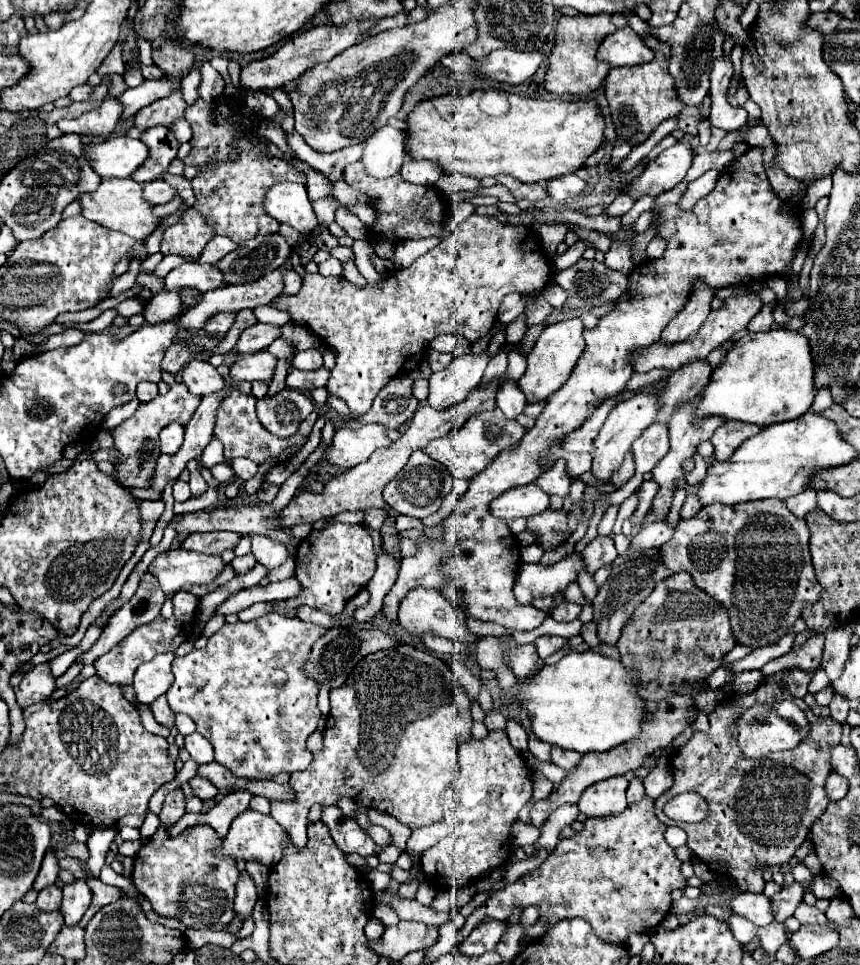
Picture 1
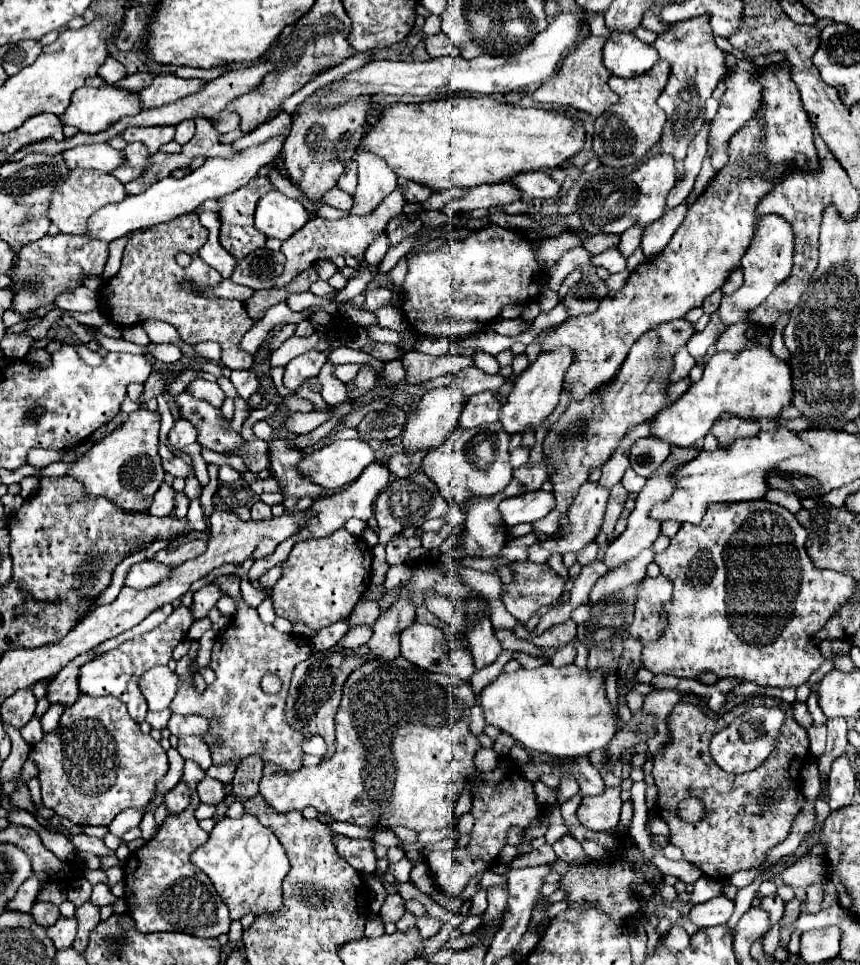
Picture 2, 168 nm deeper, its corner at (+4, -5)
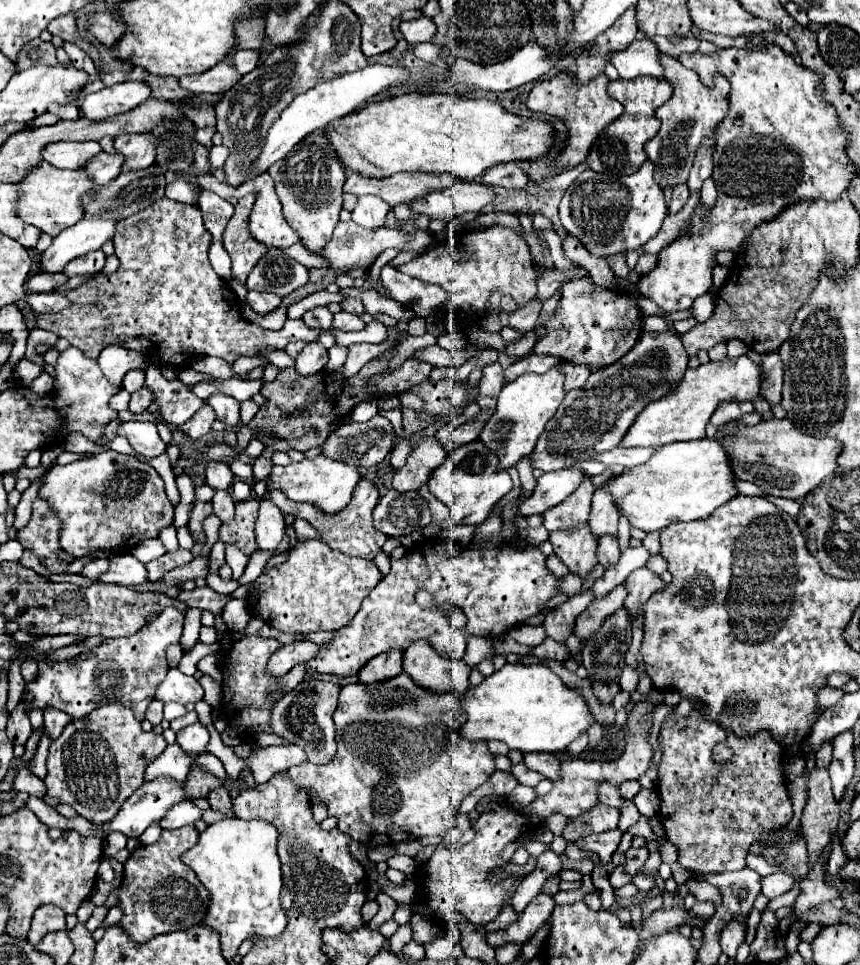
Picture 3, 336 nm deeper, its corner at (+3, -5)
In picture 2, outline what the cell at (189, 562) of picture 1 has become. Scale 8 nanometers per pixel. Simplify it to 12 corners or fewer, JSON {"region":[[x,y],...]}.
{"region":[[158,560],[134,564],[126,586],[146,590],[172,574]]}

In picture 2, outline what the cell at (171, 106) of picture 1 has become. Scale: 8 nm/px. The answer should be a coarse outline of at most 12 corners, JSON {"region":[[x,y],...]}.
{"region":[[176,126],[128,128],[126,142],[144,142],[152,154],[174,140]]}

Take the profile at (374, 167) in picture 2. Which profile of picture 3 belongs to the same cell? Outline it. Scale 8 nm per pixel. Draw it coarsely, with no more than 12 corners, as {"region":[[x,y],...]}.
{"region":[[361,196],[353,220],[369,230],[385,226],[391,206]]}

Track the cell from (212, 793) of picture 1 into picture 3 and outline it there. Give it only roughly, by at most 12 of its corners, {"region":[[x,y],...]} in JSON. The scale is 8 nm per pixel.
{"region":[[227,788],[209,792],[207,802],[217,812],[233,808]]}

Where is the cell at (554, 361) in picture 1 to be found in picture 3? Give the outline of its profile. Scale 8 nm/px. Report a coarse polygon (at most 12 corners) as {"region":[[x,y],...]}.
{"region":[[559,364],[503,386],[479,434],[511,470],[565,398]]}

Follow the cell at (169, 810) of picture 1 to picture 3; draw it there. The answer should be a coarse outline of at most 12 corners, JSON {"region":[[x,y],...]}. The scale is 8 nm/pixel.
{"region":[[193,766],[187,776],[187,796],[207,798],[223,780]]}

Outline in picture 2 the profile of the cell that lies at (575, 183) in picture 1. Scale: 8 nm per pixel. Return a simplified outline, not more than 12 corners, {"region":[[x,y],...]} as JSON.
{"region":[[524,172],[514,184],[530,198],[556,198],[562,186],[544,172]]}

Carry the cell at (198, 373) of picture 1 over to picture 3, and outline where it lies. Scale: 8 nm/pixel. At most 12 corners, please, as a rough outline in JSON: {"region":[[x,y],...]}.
{"region":[[225,394],[207,400],[217,420],[227,426],[241,422],[239,402]]}

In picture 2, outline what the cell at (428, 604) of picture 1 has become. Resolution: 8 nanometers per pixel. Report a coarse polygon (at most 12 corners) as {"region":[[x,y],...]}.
{"region":[[414,622],[402,630],[412,664],[470,680],[472,654],[442,628]]}

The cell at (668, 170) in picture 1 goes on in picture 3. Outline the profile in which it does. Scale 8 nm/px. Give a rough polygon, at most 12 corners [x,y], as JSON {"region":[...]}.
{"region":[[649,160],[631,176],[585,170],[565,190],[565,232],[597,258],[659,232]]}

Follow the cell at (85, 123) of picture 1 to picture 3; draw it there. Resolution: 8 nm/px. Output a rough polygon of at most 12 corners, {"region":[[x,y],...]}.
{"region":[[119,82],[89,94],[83,114],[105,120],[151,96],[145,82]]}

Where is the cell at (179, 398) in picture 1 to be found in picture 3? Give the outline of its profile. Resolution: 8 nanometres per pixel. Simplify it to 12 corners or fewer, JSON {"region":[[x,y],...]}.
{"region":[[113,450],[53,466],[39,498],[75,558],[171,526],[155,468]]}

